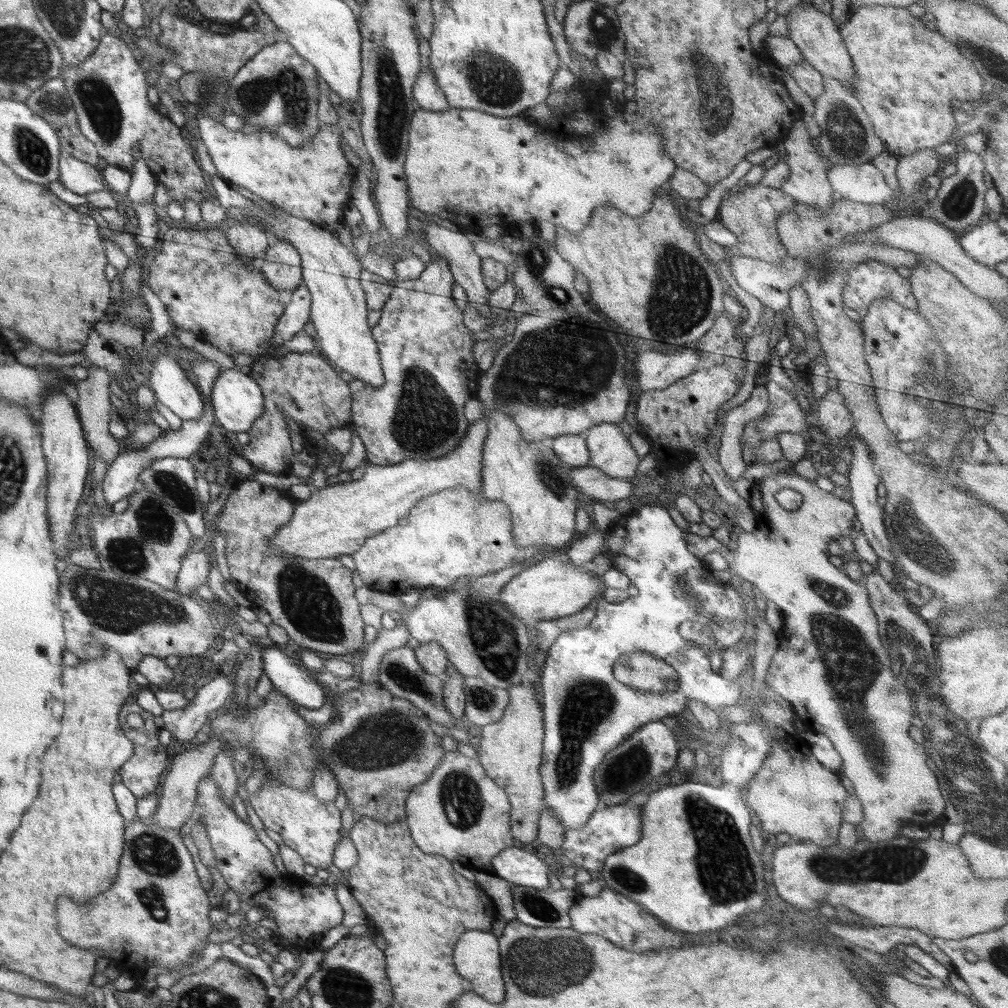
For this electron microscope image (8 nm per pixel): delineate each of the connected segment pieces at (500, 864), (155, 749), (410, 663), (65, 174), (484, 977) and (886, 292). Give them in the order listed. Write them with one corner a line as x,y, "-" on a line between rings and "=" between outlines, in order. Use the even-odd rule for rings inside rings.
515,846
498,852
491,860
489,871
513,885
534,889
555,886
555,882
550,880
550,870
544,861
534,853
=
126,703
125,706
121,708
120,723
122,732
124,732
134,744
132,758
125,763
125,766
122,767
119,772
122,777
121,783
128,786
130,792
134,793
134,796
142,798
150,793
154,793
154,790
157,790
156,787
158,784
162,782
166,773
167,761
169,760
168,752
166,747
158,740
160,729
156,727
154,723
154,714
142,709
138,703
-
128,714
140,714
142,720
144,720
144,725
138,729
130,727
130,725
126,723
126,716
128,716
=
404,645
400,648
388,651
382,657
377,679
377,684
380,684
394,696
407,700
416,706
416,708
420,708
425,712
428,718
432,719
440,728
442,728
440,736
442,739
441,747
444,750
457,750
457,740
450,737
450,735
447,735
446,732
449,728
460,728
462,725
460,724
460,720
454,718
447,712
446,707
444,706
443,678
436,675
427,675
422,671
422,667
420,667
420,663
415,657
415,649
=
63,153
61,156
60,184
77,195
89,195
90,192
104,191
104,180
96,167
76,156
=
472,930
464,932
458,938
454,947
453,961
457,973
471,982
471,991
479,994
484,1000
490,1002
504,1002
505,982
501,971
501,956
499,953
499,940
491,932
=
874,259
861,262
849,270
849,274
846,277
846,284
843,288
842,298
845,306
856,310
863,317
867,313
870,303
881,298
889,298
898,301
903,307
918,310
917,300
911,290
912,287
909,279
902,277
896,271
896,267
878,262

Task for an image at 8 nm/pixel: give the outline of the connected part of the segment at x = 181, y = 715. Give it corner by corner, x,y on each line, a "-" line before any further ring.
219,673
197,690
197,695
183,709
162,713
164,729
171,732
180,746
188,748
196,742
196,732
207,728
207,720
234,696
234,680

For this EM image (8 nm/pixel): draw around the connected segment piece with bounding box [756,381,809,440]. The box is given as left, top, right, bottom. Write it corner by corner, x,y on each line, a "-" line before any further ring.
768,381
769,406
766,417
760,418
756,430
765,440
777,439
782,432
794,432
809,436
808,424
805,422
805,414
802,412
792,394
776,385
774,381

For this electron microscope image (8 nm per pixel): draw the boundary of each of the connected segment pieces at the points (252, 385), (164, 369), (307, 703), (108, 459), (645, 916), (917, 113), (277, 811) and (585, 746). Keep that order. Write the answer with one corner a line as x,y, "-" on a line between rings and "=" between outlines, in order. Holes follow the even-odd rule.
225,369
218,375
212,388
212,405
217,424
231,433
248,433
254,420
264,412
264,395
262,389
244,369
=
171,354
156,357
149,381
156,401
170,408
180,419
198,419
204,413
204,403
197,387
=
264,647
263,670
276,691
285,694
290,701
306,708
320,708
326,700
323,687
306,672
299,657
283,653
282,647
=
92,365
89,367
89,375
85,380
79,380
76,385
76,402
74,407
78,411
78,421
82,425
85,440
89,441
90,449
94,451
96,459
102,459
107,467
118,457
120,440
116,439
109,432
110,420
110,377
106,369
=
603,888
596,898
579,896
576,904
568,910
570,928
581,934
596,934
610,940
612,944
626,948
630,952
648,952
656,948
680,948
682,944
688,944
688,938
672,932
670,928
662,924
654,915
642,910
636,902
628,900
626,896
=
880,4
856,7
851,11
849,20
838,27
839,33
845,42
847,52
852,58
852,63
854,63
854,95
860,101
860,104
869,116
876,136
883,140
885,150
893,153
899,158
914,154
923,148
933,148
948,142
952,136
956,135
956,130
958,130
959,127
954,119
953,101
960,100
960,102
964,103
965,101
983,100
989,93
989,88
987,87
985,80
978,74
974,65
972,65
972,63
958,51
958,48
953,44
950,44
936,29
929,27
929,24
926,23
924,18
914,16
914,14
910,13
907,7
886,6
=
283,782
262,784
264,788
259,788
257,793
250,794
249,802
265,828
278,832
282,842
298,852
305,864
310,864
316,869
332,867
334,849
345,834
341,823
341,812
334,805
334,801
322,804
310,788
294,788
286,786
=
646,505
639,510
630,511
628,514
621,515
621,517
612,524
606,531
601,531
605,534
605,546
606,551
602,554
610,560
612,566
618,569
622,574
625,574
630,578
631,583
638,589
638,595
632,596
625,599
622,602
607,602
604,598
599,599
599,603
596,607
595,617
590,621
590,624
586,625
586,628
568,630
566,632
561,632
560,636
550,645
549,651
547,652
547,658
545,660
545,666
542,668
542,674
539,678
541,684
541,700
543,705
543,719
544,719
544,736
543,736
543,753
542,753
542,764
539,768
539,773
541,776
541,781
544,789
543,803
561,822
561,825
566,830
578,830
582,828
586,821
590,818
590,815
599,807
598,796
599,793
596,790
596,786
593,781
593,770
599,766
600,762
604,758
606,753
609,753
613,748
616,748
618,744
623,743
630,735
633,735
641,726
652,722
653,720
659,720
661,717
666,717
667,715
679,714
684,709
684,702
686,698
691,698
692,700
697,700
702,704
705,704
708,708
711,708
717,715
723,709
723,706
732,706
736,704
739,699
740,685
738,685
737,680
729,681
722,678
720,674
712,671
710,665
710,659
708,651
702,647
698,647
692,641
686,641
678,634
678,625
685,620
698,620
703,626
711,629
714,636
714,644
722,649
731,647
735,642
743,642
743,639
747,636
747,633
751,630
750,623
750,613
749,613
749,596
748,594
738,594
738,592
731,586
714,586
716,582
707,582
706,573
710,573
710,569
704,563
704,559
698,556
694,556
687,547
687,536
674,521
672,521
669,512
657,505
-
677,578
685,578
685,584
691,588
693,592
693,598
703,606
702,612
699,608
688,598
687,592
677,585
-
635,650
645,650
654,656
657,656
660,660
669,664
669,666
678,674
679,677
679,688
677,690
670,690
667,692
651,692
642,691
639,688
633,688
628,686
621,686
614,684
613,681
613,669
620,655
631,654

